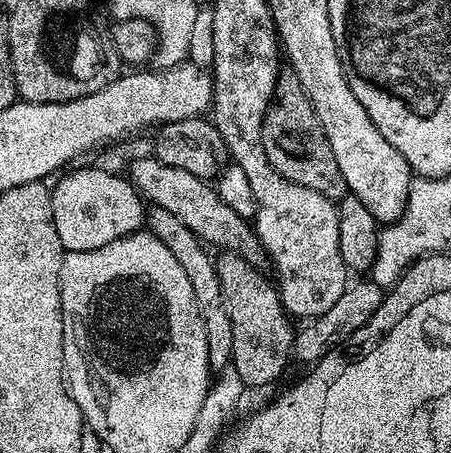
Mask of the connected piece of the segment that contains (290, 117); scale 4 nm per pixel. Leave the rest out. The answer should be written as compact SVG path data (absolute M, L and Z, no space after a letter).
M283 68L278 75L274 101L260 124L260 141L264 145L265 156L274 169L294 184L315 189L322 196L338 203L349 194L347 182L340 171L339 162L333 156L327 134L320 125L311 99L304 92L300 79L293 69Z

